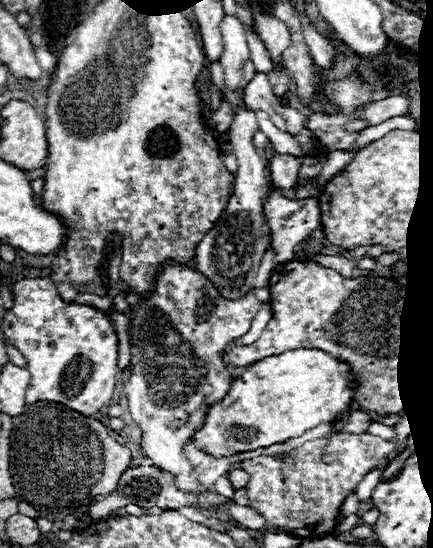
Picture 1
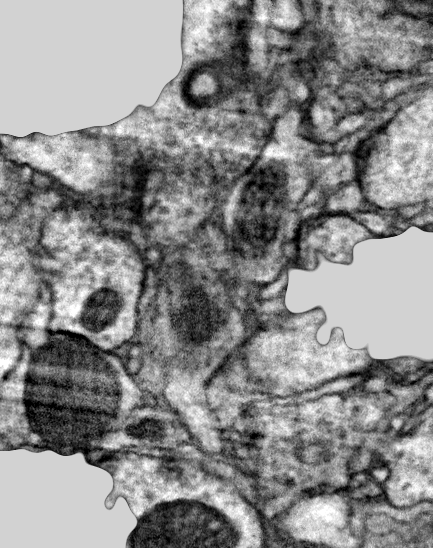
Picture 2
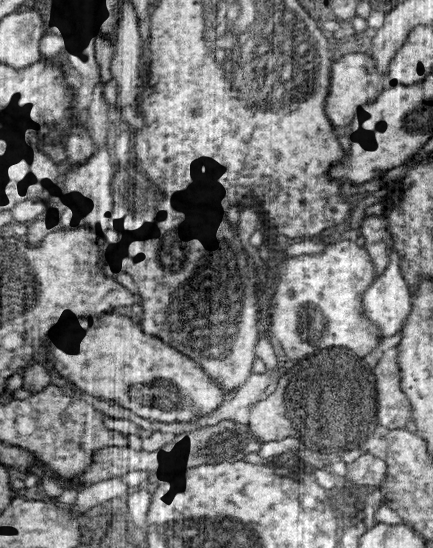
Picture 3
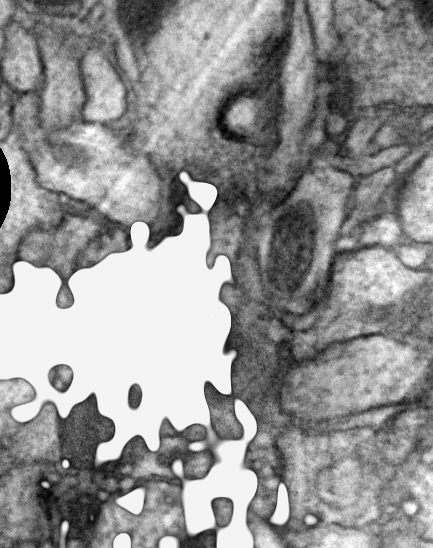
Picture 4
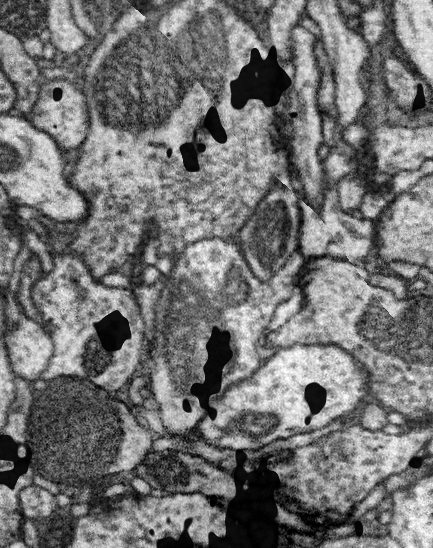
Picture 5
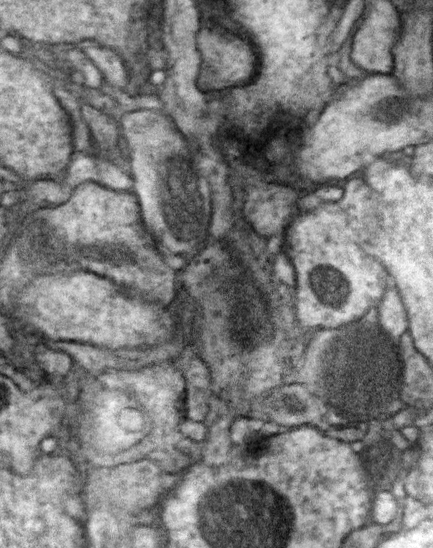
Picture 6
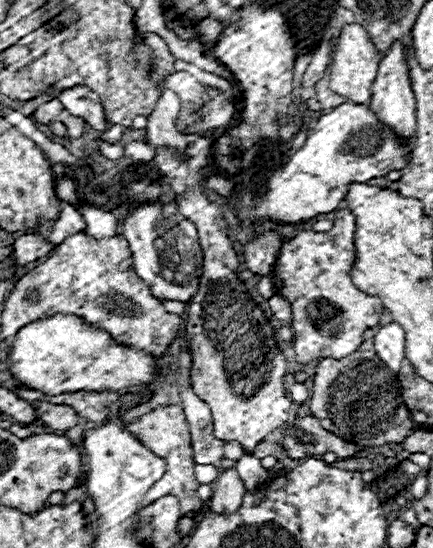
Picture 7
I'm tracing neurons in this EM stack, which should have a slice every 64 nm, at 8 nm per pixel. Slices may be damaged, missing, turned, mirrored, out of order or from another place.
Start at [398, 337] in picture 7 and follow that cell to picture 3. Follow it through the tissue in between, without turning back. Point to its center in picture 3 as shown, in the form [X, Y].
[387, 304]

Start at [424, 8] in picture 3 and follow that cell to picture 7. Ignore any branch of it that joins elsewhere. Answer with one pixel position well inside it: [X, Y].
[394, 101]

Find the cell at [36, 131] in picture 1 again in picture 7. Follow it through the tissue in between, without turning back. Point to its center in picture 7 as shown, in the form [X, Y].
[354, 70]

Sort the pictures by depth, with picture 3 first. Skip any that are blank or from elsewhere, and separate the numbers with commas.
3, 5, 1, 2, 4, 6, 7

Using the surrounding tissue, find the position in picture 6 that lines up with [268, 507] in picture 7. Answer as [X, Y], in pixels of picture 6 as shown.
[258, 470]

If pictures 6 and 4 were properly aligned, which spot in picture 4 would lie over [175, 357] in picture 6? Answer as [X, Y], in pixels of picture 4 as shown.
[287, 414]

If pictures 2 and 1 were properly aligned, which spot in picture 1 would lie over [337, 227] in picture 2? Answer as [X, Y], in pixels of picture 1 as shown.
[306, 273]

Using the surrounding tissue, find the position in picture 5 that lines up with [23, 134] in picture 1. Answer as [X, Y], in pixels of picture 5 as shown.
[66, 107]

